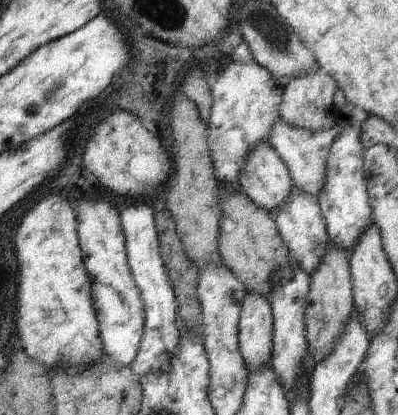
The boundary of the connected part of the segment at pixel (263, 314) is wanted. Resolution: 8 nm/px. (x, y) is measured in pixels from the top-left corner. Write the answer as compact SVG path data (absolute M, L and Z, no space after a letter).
M247 291L241 309L240 347L250 370L261 369L272 362L274 331L271 301Z

